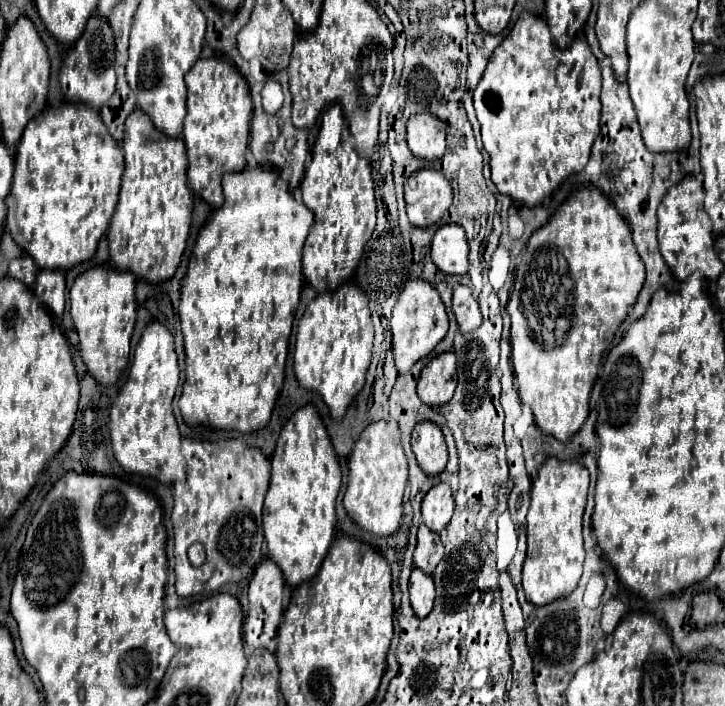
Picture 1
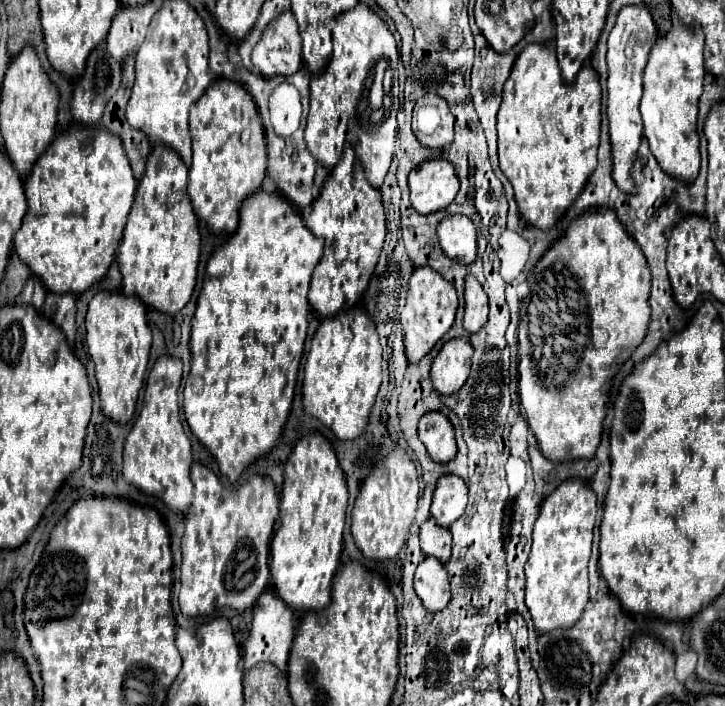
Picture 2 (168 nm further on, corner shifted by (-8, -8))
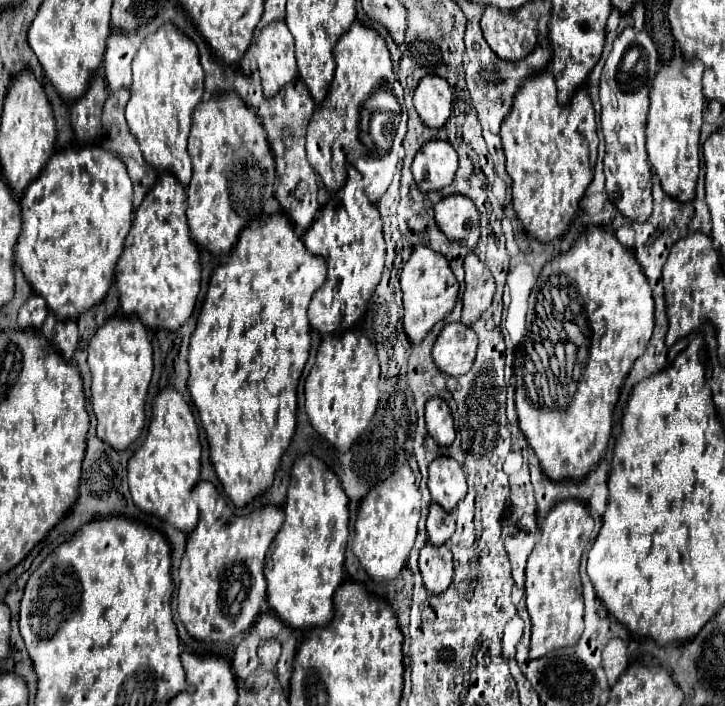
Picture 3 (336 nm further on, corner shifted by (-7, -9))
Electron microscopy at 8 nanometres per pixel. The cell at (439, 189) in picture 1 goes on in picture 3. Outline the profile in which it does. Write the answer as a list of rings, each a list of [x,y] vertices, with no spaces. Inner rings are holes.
[[[430,141],[418,151],[410,169],[414,183],[422,193],[440,191],[454,181],[458,157],[448,141]]]

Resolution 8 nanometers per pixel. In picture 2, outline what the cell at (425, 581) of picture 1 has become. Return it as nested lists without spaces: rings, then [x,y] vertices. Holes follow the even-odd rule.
[[[425,558],[415,572],[415,592],[431,612],[443,610],[451,600],[449,576],[443,562],[437,558]]]

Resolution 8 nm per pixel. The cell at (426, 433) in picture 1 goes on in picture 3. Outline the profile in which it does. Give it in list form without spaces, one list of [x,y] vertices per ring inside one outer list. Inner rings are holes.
[[[434,397],[426,403],[426,411],[424,411],[424,419],[426,419],[426,429],[430,433],[430,437],[442,445],[448,447],[454,443],[454,423],[452,423],[452,415],[450,415],[450,407],[446,405],[446,401]]]

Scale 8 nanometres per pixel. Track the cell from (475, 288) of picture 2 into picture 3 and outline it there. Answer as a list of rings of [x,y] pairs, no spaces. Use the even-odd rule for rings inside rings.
[[[468,255],[464,263],[466,271],[466,291],[464,291],[464,307],[462,307],[462,323],[468,327],[480,319],[480,315],[492,305],[494,297],[494,279],[480,257]]]

